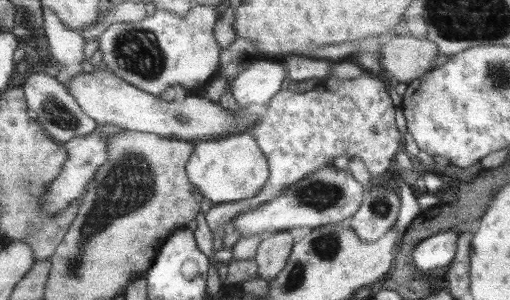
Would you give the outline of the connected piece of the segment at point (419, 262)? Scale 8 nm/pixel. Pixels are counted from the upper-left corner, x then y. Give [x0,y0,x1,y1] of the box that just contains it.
[412,227,462,271]

